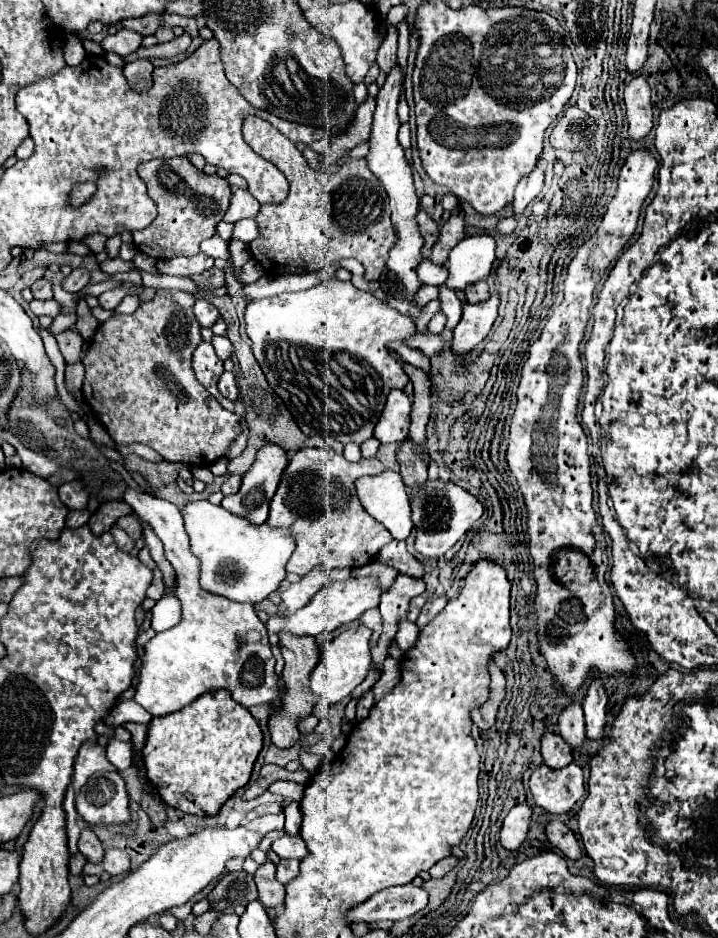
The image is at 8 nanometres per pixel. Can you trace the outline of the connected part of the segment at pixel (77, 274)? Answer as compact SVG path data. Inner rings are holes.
M78 267L78 269L74 269L74 271L64 279L62 287L64 287L66 291L70 291L70 293L78 293L78 291L82 291L88 283L90 283L90 271L84 269L84 267Z

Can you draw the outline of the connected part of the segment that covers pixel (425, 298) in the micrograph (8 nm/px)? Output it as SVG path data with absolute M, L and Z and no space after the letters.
M422 285L416 293L416 305L418 307L424 307L428 301L436 299L438 297L438 289L436 287L430 287L430 285Z

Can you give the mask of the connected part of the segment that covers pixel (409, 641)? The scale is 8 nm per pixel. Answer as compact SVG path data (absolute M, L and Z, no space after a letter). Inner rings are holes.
M408 619L400 621L400 629L398 629L398 635L396 635L398 647L400 647L404 653L408 653L408 651L414 647L416 639L418 639L418 627L416 627L414 623L410 623Z

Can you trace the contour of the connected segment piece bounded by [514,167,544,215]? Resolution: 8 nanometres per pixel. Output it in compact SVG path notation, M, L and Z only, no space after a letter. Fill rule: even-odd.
M534 167L516 187L516 195L514 195L514 213L522 213L526 209L526 205L542 191L544 185L544 171L540 167Z

